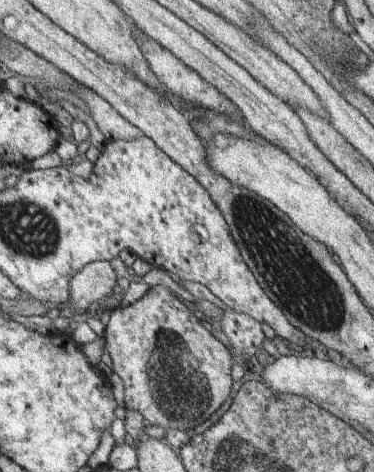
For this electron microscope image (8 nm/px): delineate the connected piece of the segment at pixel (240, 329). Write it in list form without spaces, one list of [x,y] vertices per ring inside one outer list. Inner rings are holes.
[[[235,310],[224,311],[220,321],[224,334],[242,358],[250,358],[261,350],[265,335],[261,324],[247,314]]]

